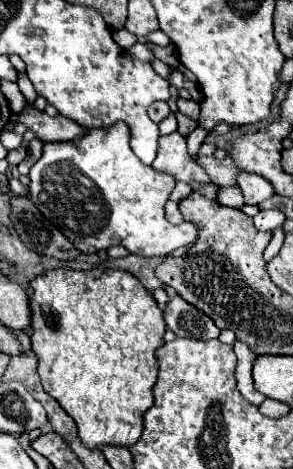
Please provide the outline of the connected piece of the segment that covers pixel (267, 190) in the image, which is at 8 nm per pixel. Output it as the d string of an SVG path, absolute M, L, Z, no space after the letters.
M240 172L236 176L236 182L238 182L238 186L240 186L242 194L244 194L244 202L246 204L260 204L266 198L274 196L272 184L268 180L264 180L262 176L258 176L258 174Z

